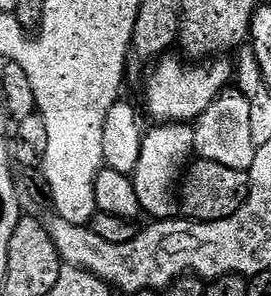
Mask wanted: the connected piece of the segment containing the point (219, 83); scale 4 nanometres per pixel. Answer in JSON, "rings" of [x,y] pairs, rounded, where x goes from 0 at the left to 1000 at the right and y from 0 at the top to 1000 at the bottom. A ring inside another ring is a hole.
{"rings":[[[613,186],[561,223],[565,250],[535,287],[535,355],[579,416],[712,416],[764,361],[849,297],[867,233],[830,199],[771,199],[753,213],[686,213],[664,189]]]}

